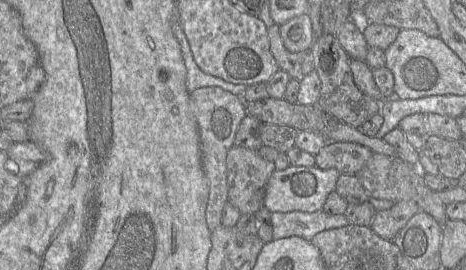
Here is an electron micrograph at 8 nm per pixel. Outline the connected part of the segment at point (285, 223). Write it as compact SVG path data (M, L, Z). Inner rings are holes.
M323 210L272 212L271 221L273 240L298 236L311 241L321 231L350 224L344 214L328 214Z

